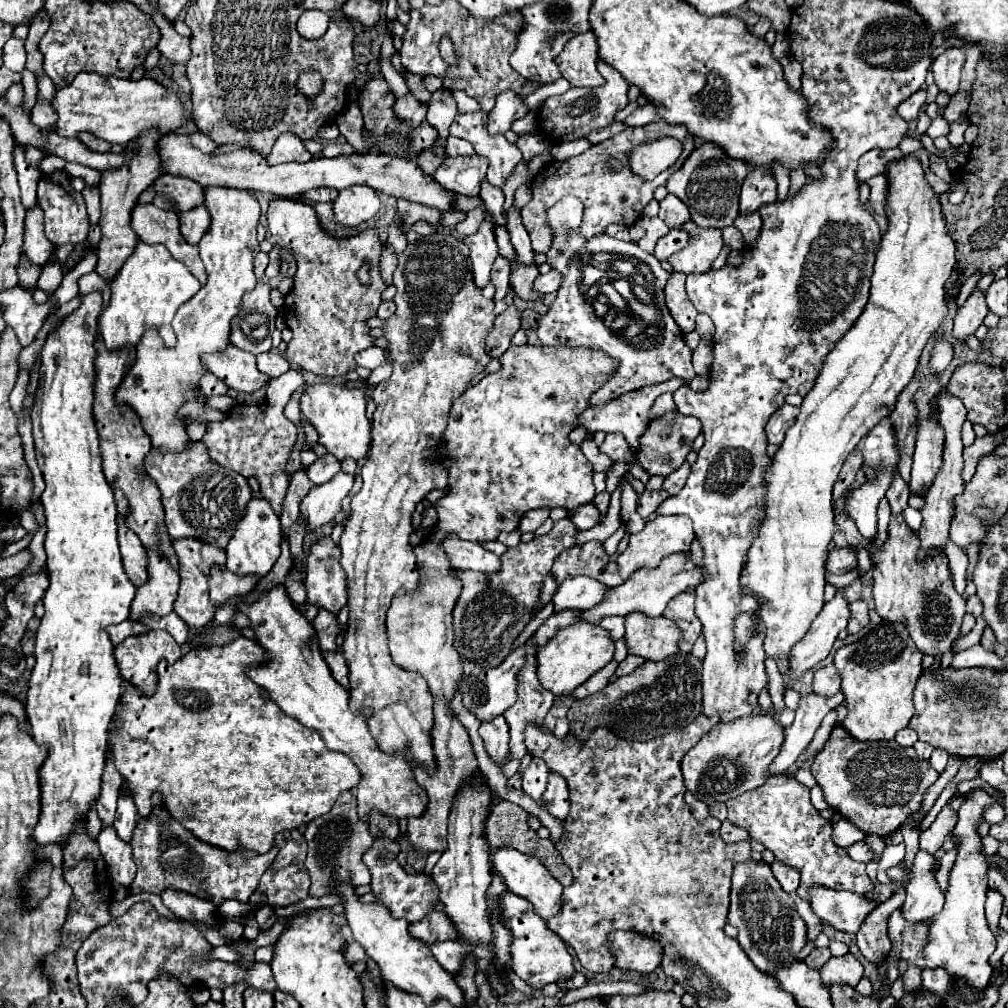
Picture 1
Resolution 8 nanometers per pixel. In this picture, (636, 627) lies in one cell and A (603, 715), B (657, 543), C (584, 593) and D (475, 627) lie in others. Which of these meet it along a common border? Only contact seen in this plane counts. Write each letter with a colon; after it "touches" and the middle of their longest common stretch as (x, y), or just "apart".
A: touches (661, 660)
B: apart
C: apart
D: apart

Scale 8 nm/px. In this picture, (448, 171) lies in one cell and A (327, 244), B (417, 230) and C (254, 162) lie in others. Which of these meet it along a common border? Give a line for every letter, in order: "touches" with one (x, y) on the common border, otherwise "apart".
A: apart
B: apart
C: touches (442, 186)

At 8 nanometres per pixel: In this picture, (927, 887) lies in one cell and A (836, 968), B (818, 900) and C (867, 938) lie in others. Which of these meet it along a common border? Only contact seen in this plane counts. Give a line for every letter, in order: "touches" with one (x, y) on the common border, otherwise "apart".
A: apart
B: apart
C: touches (905, 889)

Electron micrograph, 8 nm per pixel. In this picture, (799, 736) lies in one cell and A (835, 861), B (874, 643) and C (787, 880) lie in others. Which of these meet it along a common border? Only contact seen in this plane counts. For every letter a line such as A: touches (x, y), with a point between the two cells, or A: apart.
A: touches (776, 774)
B: touches (843, 696)
C: apart

